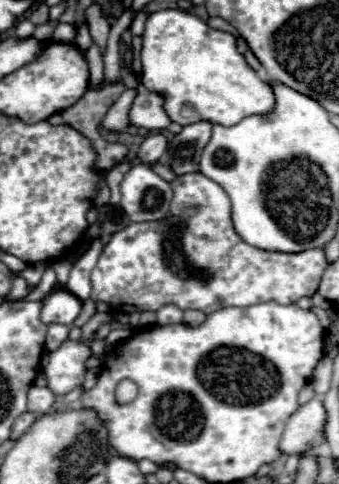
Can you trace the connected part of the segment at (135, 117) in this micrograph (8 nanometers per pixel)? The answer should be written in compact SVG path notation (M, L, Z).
M142 85L136 87L136 97L128 117L130 125L146 127L148 131L164 131L170 125L170 119L162 109L162 95L152 93Z

